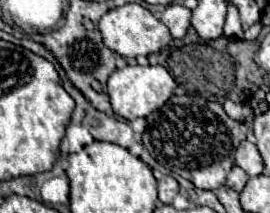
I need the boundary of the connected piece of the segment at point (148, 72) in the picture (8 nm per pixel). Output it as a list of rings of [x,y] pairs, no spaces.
[[[137,64],[137,66],[125,66],[121,70],[115,70],[109,76],[107,92],[109,92],[115,114],[125,120],[135,120],[139,116],[149,116],[151,112],[161,108],[173,96],[175,86],[177,86],[175,80],[163,66],[139,66]]]

